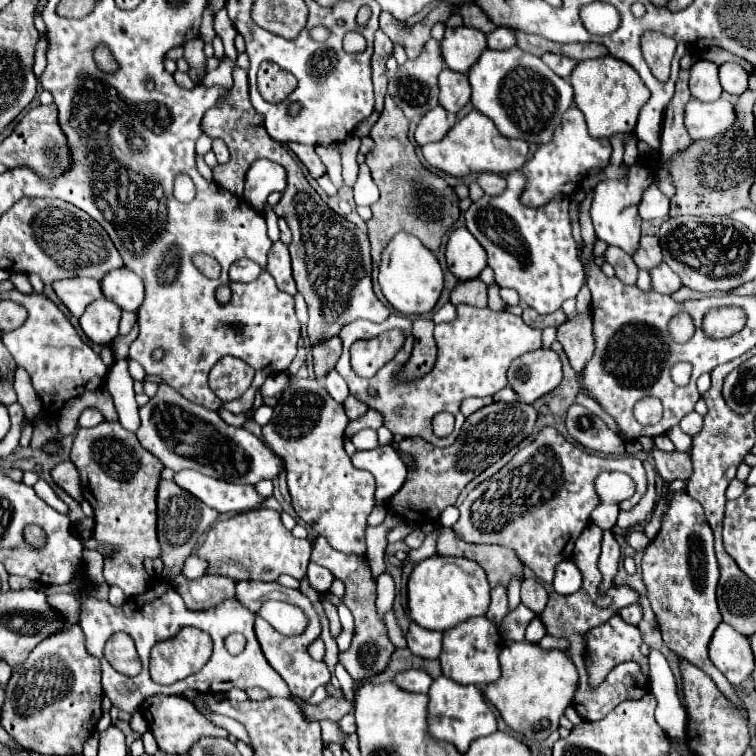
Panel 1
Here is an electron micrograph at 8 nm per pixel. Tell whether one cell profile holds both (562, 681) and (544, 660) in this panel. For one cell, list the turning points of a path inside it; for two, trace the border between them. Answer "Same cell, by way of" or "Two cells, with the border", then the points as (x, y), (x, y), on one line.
Same cell, by way of (560, 683)

